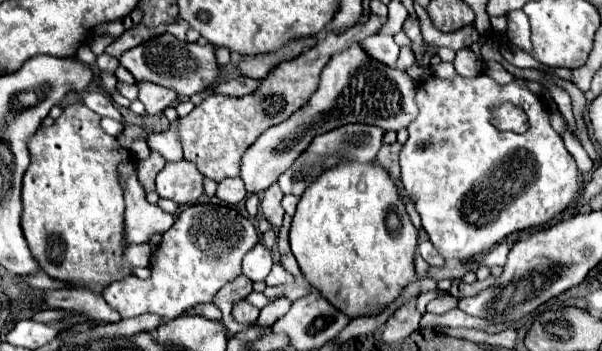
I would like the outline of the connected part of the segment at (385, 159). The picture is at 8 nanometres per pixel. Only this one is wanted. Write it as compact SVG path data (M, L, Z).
M394 142L394 144L382 144L380 152L374 158L374 162L378 166L382 166L392 180L400 178L400 166L398 166L398 154L400 154L400 150L402 150L402 144L398 144L398 142Z

